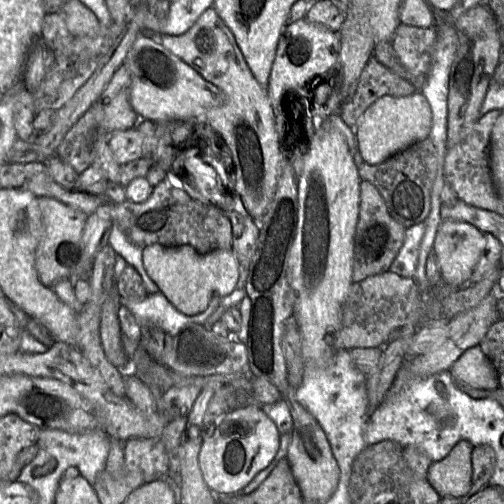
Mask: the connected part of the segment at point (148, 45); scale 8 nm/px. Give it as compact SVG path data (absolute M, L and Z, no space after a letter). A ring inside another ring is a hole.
M143 34L138 35L126 55L124 64L131 75L130 104L140 119L154 122L191 119L224 102L224 94L218 87L166 49L159 40Z

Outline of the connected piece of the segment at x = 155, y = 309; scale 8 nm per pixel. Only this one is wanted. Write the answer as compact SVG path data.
M161 292L149 294L142 301L120 297L120 305L135 316L140 326L156 326L175 337L191 323L204 325L218 308L222 298L214 297L205 311L194 316L179 312Z

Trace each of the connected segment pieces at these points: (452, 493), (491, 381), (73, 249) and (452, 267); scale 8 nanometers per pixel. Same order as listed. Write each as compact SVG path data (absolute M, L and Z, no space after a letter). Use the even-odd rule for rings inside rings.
M461 440L446 457L433 462L427 480L440 497L459 497L467 493L472 477L472 444Z
M479 346L471 347L454 362L451 377L459 385L478 390L495 390L499 387L497 374Z
M38 197L42 233L35 252L35 269L39 280L51 287L62 279L68 279L82 257L82 232L87 216L62 202L50 197Z
M442 220L436 232L433 251L444 286L464 285L485 247L485 235L475 226L457 220Z

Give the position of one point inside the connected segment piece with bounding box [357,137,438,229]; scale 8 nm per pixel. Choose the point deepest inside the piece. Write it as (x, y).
(405, 180)

